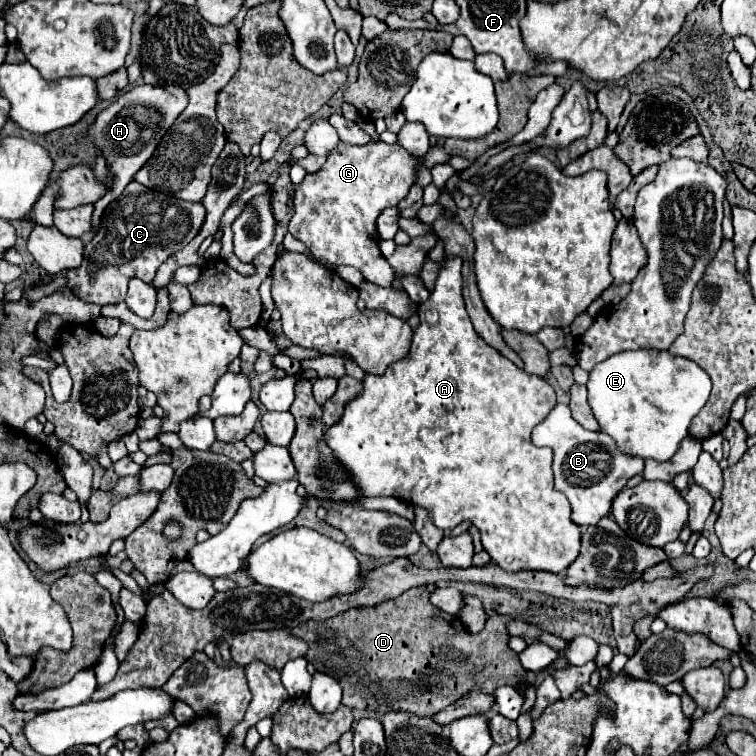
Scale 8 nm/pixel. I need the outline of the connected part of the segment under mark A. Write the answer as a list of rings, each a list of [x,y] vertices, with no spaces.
[[[447,258],[445,260],[445,264],[443,264],[443,268],[437,276],[435,290],[431,292],[431,298],[427,302],[419,304],[418,316],[419,318],[424,316],[429,324],[421,318],[421,326],[415,330],[409,354],[405,358],[389,364],[385,374],[379,374],[379,376],[367,374],[365,380],[363,380],[363,392],[357,398],[353,398],[351,402],[347,402],[341,420],[335,422],[331,428],[327,428],[325,442],[331,446],[333,458],[349,474],[351,482],[357,486],[357,490],[363,496],[395,496],[395,498],[399,498],[407,504],[423,506],[429,512],[433,512],[435,526],[445,530],[445,532],[453,530],[463,520],[471,520],[481,532],[483,548],[491,554],[491,560],[495,564],[499,564],[503,570],[513,570],[513,572],[515,570],[549,570],[549,572],[557,572],[557,574],[565,572],[567,566],[579,556],[581,526],[577,526],[571,520],[571,510],[569,510],[567,498],[553,488],[553,470],[551,470],[553,452],[549,448],[537,448],[531,442],[531,430],[557,404],[555,390],[547,384],[545,378],[535,376],[535,374],[527,374],[525,370],[517,368],[503,354],[497,354],[497,350],[493,350],[493,346],[485,346],[485,340],[479,334],[475,334],[471,318],[469,318],[465,304],[463,304],[463,296],[461,296],[461,258]]]

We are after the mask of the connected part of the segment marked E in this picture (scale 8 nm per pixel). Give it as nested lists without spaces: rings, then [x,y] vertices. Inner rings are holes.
[[[627,350],[597,364],[589,372],[587,390],[601,432],[609,434],[621,452],[667,462],[689,436],[691,420],[705,406],[711,378],[693,360],[673,356],[667,350]]]

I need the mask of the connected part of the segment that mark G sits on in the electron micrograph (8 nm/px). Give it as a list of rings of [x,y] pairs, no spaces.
[[[339,144],[339,148],[327,156],[327,162],[319,172],[307,174],[305,180],[295,186],[295,214],[289,222],[289,232],[305,242],[311,254],[315,254],[323,264],[353,266],[361,270],[365,280],[389,288],[395,274],[379,250],[381,238],[377,234],[377,218],[385,208],[397,206],[407,196],[415,182],[419,164],[432,169],[447,160],[449,156],[445,150],[437,146],[418,160],[399,144]]]

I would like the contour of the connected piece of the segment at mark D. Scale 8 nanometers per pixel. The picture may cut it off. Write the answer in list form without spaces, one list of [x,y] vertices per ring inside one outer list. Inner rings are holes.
[[[419,586],[397,596],[393,604],[391,600],[385,600],[377,606],[345,610],[329,620],[303,622],[301,626],[293,628],[291,634],[301,634],[301,638],[309,642],[309,652],[313,654],[315,668],[319,672],[327,672],[341,682],[343,704],[361,710],[375,710],[379,714],[403,710],[415,716],[435,716],[445,706],[465,696],[471,688],[481,688],[483,692],[491,694],[497,690],[497,686],[517,686],[517,682],[525,678],[527,670],[521,666],[519,654],[509,648],[511,634],[507,626],[511,620],[515,620],[515,616],[497,614],[487,620],[483,634],[471,634],[457,616],[449,616],[433,606],[429,600],[429,590]],[[455,626],[461,626],[461,632],[455,634]],[[455,652],[463,652],[461,660]]]

